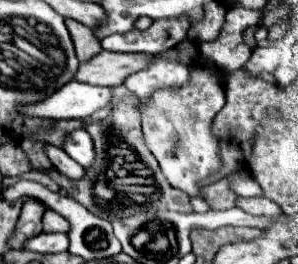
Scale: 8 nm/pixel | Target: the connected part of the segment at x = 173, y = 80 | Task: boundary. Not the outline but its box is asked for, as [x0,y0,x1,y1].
[125,56,189,102]

